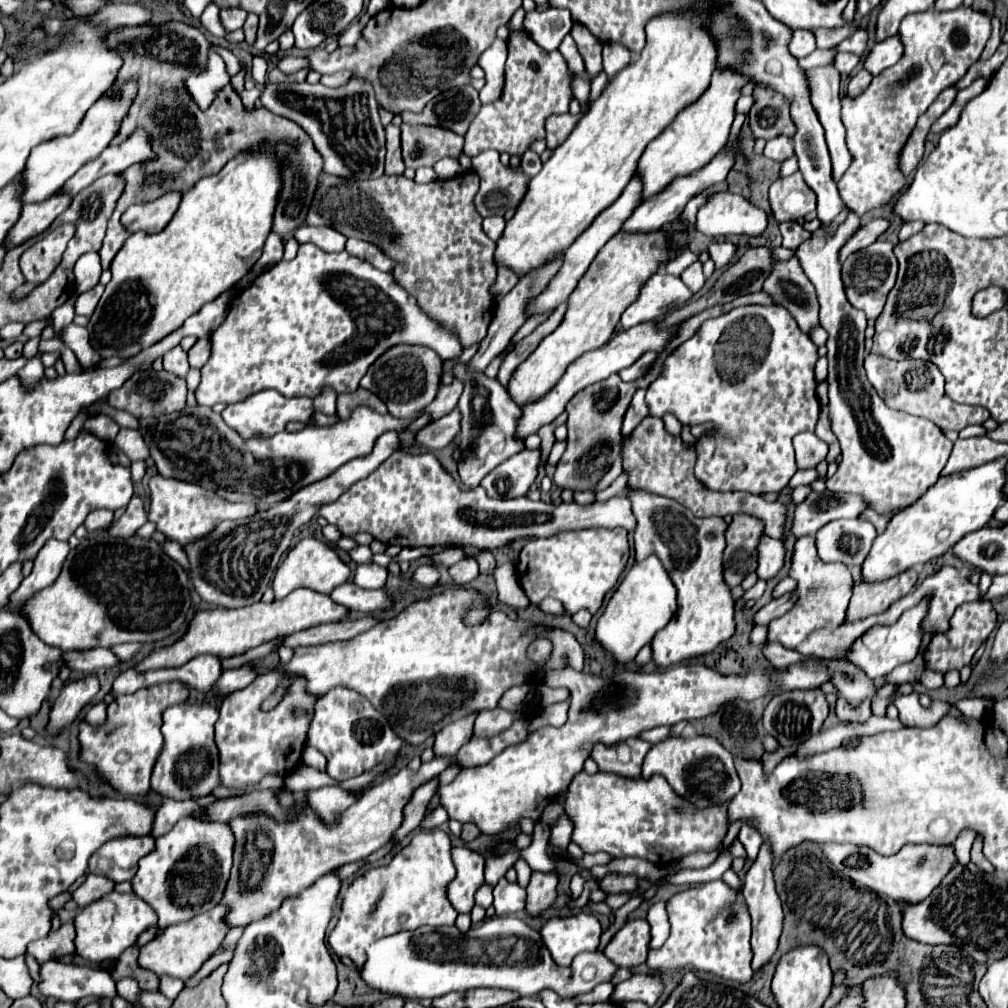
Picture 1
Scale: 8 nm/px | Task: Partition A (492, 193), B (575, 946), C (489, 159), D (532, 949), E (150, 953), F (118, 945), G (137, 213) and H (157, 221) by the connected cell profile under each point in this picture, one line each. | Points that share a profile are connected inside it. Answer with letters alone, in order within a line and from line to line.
A C
B
D
E
F
G H

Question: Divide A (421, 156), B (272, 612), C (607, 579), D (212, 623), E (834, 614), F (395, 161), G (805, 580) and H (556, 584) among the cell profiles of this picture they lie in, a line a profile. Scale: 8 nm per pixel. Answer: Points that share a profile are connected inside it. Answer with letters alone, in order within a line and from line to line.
A
B D
C H
E G
F

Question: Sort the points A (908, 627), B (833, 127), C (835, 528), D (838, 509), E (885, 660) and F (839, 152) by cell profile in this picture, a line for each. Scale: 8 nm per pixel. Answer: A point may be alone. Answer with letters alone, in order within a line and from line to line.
A E
B F
C
D

